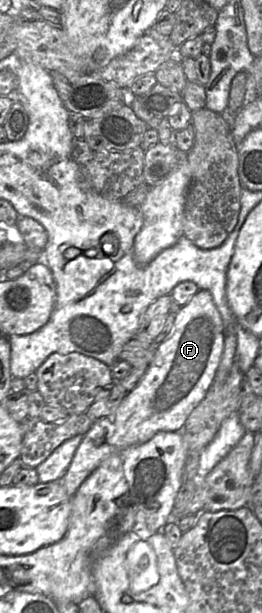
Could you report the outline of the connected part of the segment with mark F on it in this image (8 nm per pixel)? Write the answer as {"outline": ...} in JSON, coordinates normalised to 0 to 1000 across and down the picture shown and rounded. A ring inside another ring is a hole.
{"outline":[[[763,471],[729,489],[668,514],[649,546],[592,563],[588,586],[565,597],[534,626],[485,643],[447,669],[408,680],[359,687],[298,728],[271,757],[229,783],[279,812],[309,790],[351,773],[382,755],[427,741],[569,719],[618,703],[691,703],[702,692],[775,653],[817,623],[821,610],[851,576],[855,529],[794,473]]]}

